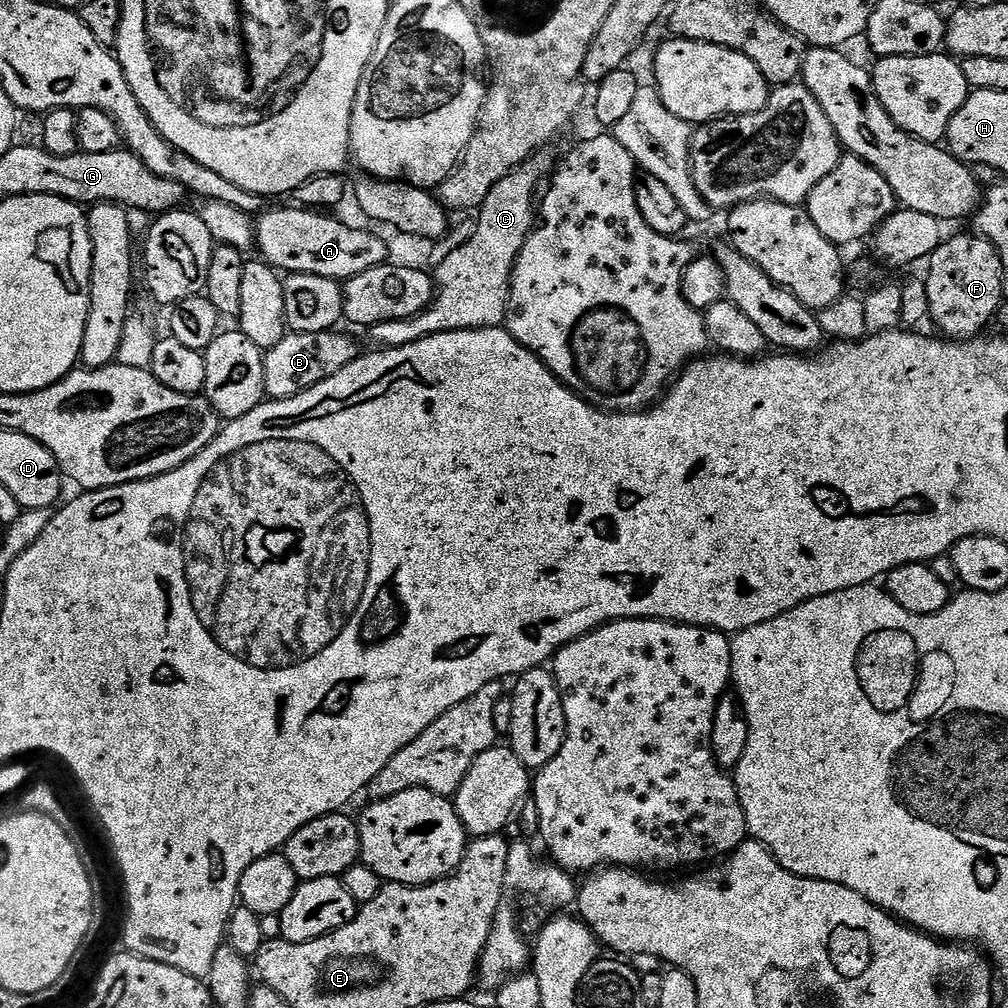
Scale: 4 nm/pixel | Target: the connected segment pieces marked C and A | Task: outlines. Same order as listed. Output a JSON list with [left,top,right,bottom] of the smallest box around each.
[[371,150,554,348],[255,206,387,282]]

